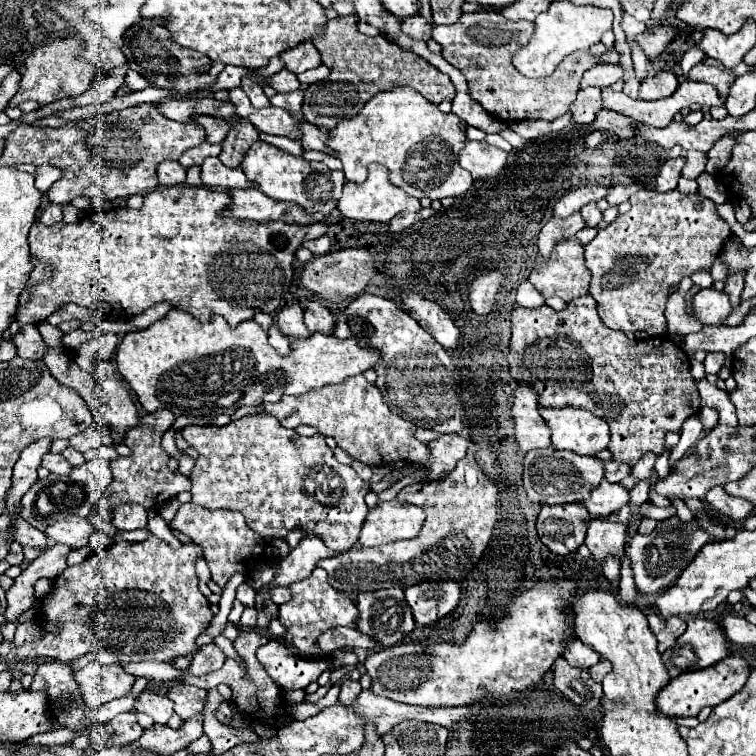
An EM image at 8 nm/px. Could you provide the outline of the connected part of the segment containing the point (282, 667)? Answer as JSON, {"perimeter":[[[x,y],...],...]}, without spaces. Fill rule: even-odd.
{"perimeter":[[[270,639],[256,651],[258,661],[282,689],[304,689],[316,681],[324,669],[330,669],[328,659],[304,659],[292,647],[278,639]]]}

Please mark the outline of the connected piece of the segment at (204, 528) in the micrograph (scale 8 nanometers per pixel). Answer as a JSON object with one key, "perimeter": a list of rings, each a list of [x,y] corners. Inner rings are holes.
{"perimeter":[[[182,503],[180,509],[176,511],[176,517],[172,519],[172,527],[180,529],[196,545],[202,547],[204,559],[208,561],[208,567],[212,573],[212,581],[218,583],[220,587],[224,587],[226,581],[236,571],[242,571],[244,575],[248,575],[254,569],[254,559],[256,559],[256,567],[264,559],[264,539],[256,535],[252,529],[248,529],[244,515],[236,511],[228,511],[228,509],[210,511],[194,503]]]}

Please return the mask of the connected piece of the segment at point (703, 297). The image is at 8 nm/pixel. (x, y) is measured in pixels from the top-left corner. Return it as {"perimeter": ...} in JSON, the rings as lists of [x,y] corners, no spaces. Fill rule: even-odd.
{"perimeter":[[[700,289],[692,297],[692,305],[684,307],[686,313],[694,319],[698,319],[702,325],[720,327],[732,313],[732,305],[728,301],[728,295],[716,289]]]}

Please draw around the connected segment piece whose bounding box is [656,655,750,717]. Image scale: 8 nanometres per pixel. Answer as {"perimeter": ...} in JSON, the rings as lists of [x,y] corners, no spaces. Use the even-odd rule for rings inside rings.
{"perimeter":[[[728,655],[724,657],[724,661],[720,661],[720,665],[712,665],[712,669],[702,669],[702,671],[688,671],[676,679],[670,681],[670,685],[666,685],[656,697],[656,705],[662,713],[670,715],[670,717],[696,717],[698,711],[706,705],[716,707],[718,703],[726,701],[728,697],[732,697],[734,693],[738,693],[744,683],[748,681],[750,675],[750,665],[742,655]]]}

